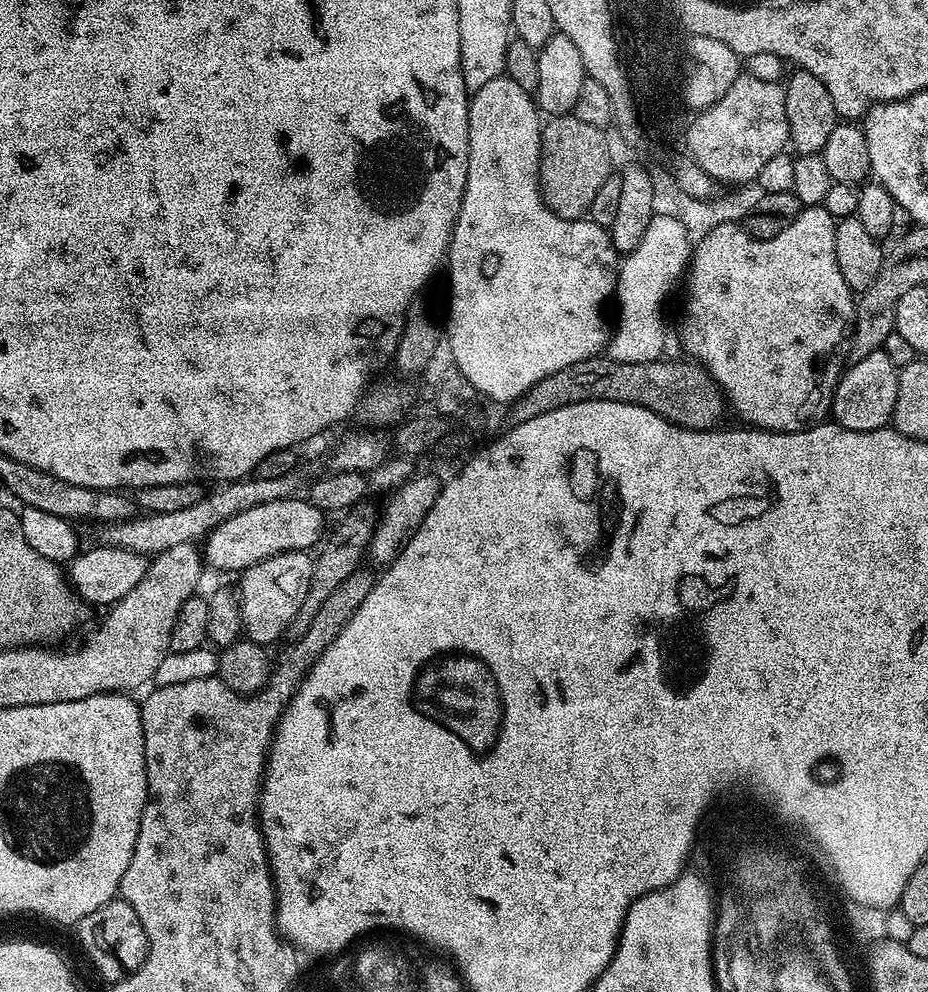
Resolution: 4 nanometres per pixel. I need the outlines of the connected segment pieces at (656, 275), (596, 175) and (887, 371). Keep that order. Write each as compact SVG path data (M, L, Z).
M653 215L650 226L646 226L646 234L642 234L642 242L638 242L638 246L634 246L634 250L627 253L619 261L618 264L618 275L616 278L616 290L614 293L615 303L620 303L620 321L614 324L614 331L611 333L610 339L606 345L606 356L607 359L617 360L618 362L650 362L651 360L661 359L665 355L664 352L664 316L660 311L664 308L664 299L672 292L672 287L676 284L676 279L681 279L681 276L685 273L686 267L690 262L690 255L694 250L693 241L689 240L687 236L687 230L685 226L682 226L678 219L672 217L662 217Z
M575 114L551 117L543 125L540 133L540 191L544 197L544 205L554 214L567 220L578 220L587 213L594 194L598 194L602 182L611 175L611 171L606 168L606 157L612 154L612 150L604 150L610 144L609 137L605 135L607 133L603 129L582 122L582 118Z
M882 350L866 354L866 358L849 363L845 367L836 393L832 399L831 419L846 430L873 432L885 427L894 414L894 402L898 402L898 378L900 373Z

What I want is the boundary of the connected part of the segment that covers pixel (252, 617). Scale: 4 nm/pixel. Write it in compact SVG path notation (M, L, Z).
M283 552L260 560L239 573L238 599L244 623L243 635L255 644L271 646L276 639L292 627L292 620L300 613L302 602L312 585L314 560L308 552Z

